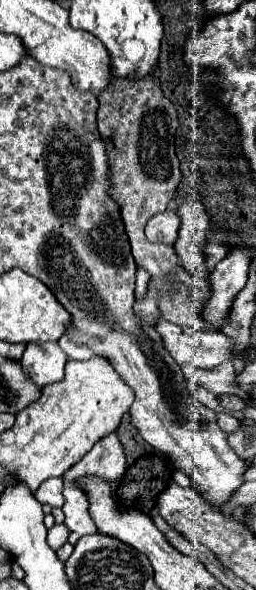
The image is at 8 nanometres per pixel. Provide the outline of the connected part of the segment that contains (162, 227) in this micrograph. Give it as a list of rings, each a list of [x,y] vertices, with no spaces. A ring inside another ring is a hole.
[[[162,211],[154,215],[146,225],[146,237],[152,243],[174,245],[180,231],[180,217],[174,211]]]

